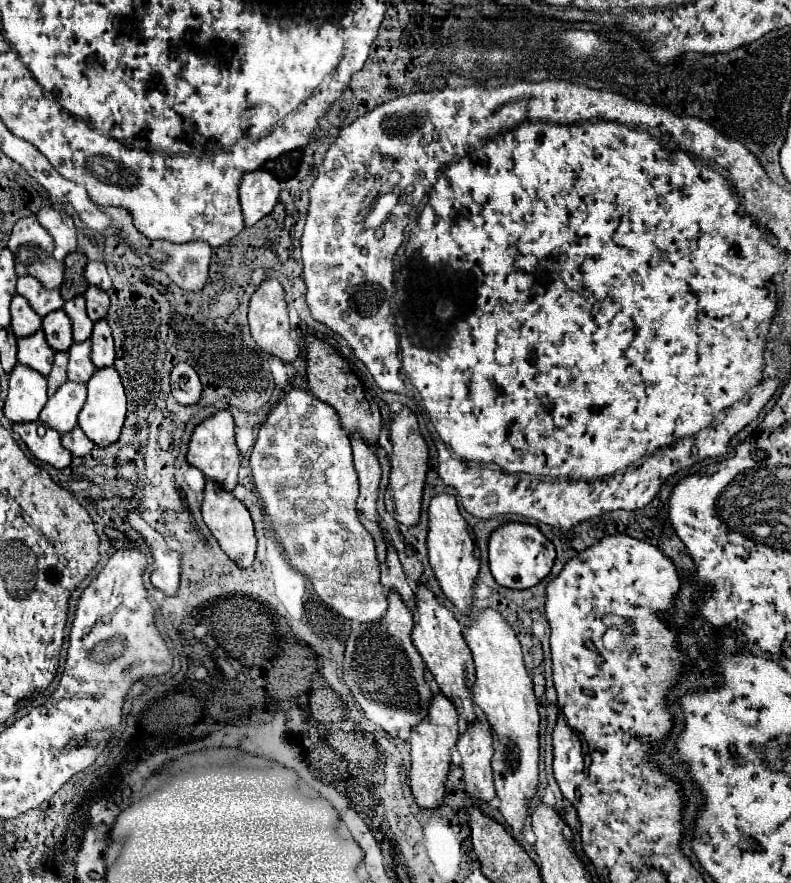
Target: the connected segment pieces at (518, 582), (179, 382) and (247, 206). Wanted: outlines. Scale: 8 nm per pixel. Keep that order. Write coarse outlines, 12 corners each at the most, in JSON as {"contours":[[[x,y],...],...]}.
{"contours":[[[506,523],[488,543],[498,585],[528,589],[554,565],[538,527]],[[188,363],[172,369],[172,397],[180,405],[200,401],[202,383]],[[246,173],[240,203],[246,227],[272,213],[280,183]]]}

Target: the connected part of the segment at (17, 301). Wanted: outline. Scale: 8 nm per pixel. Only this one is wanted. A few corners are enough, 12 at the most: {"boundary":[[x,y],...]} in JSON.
{"boundary":[[16,295],[10,303],[12,333],[28,337],[42,327],[42,317]]}

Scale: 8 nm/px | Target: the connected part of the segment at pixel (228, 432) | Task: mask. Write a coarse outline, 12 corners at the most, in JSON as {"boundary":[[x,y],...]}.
{"boundary":[[228,411],[202,421],[188,463],[232,491],[240,451]]}

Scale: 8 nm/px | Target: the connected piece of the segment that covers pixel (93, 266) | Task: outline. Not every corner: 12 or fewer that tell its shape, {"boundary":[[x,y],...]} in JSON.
{"boundary":[[90,261],[84,277],[88,285],[102,291],[112,287],[112,279],[102,261]]}

